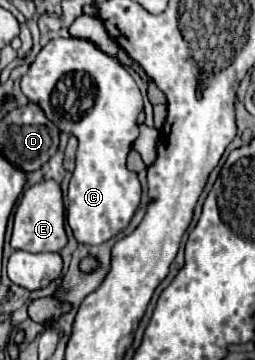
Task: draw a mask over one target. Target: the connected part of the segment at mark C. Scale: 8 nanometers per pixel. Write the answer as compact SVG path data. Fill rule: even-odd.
M73 37L53 39L39 51L27 75L21 79L21 91L27 95L29 101L37 103L61 131L71 133L79 139L75 171L71 175L69 193L67 193L69 199L67 223L75 239L87 245L99 245L111 239L115 233L119 233L129 225L141 199L139 179L133 171L125 167L125 159L131 149L131 143L139 135L137 117L143 111L143 99L133 77L121 67L119 61L99 51L91 41L73 39Z

